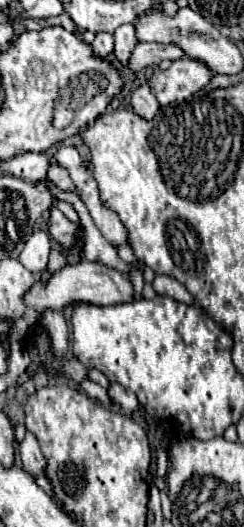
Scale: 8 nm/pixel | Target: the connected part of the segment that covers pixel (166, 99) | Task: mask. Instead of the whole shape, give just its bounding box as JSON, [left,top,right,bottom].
[150,58,214,106]

